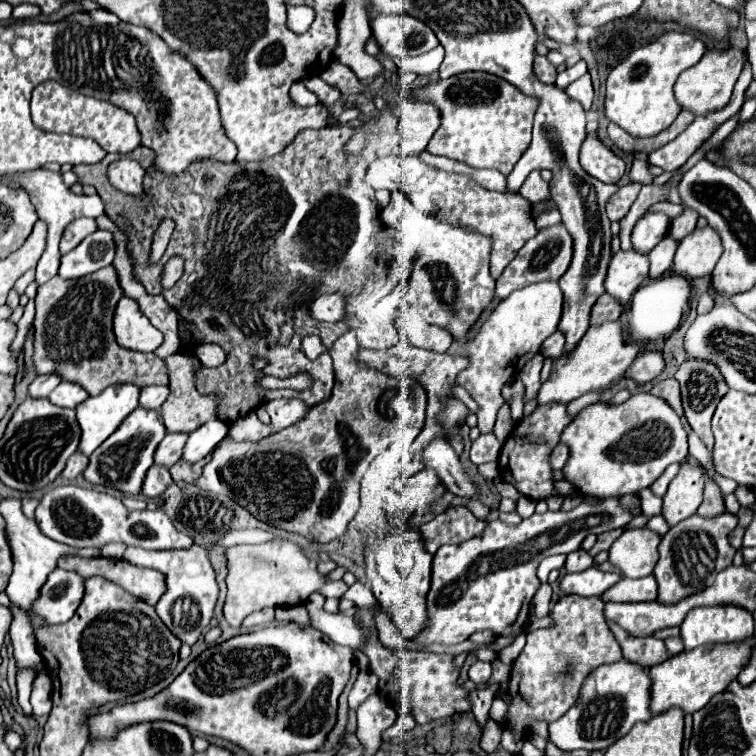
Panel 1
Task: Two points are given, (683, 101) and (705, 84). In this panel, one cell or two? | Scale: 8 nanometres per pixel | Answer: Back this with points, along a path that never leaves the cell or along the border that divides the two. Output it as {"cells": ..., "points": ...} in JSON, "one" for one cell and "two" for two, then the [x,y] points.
{"cells":"one","points":[[689,86]]}

